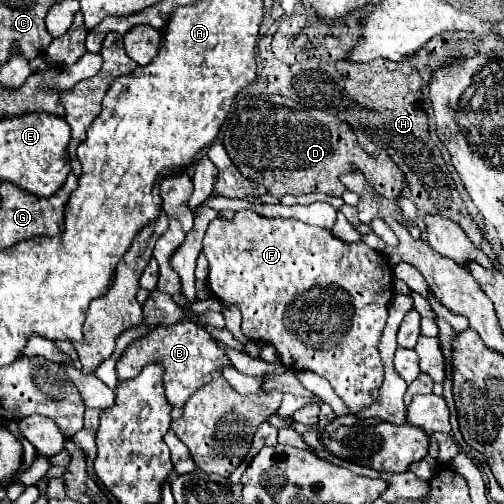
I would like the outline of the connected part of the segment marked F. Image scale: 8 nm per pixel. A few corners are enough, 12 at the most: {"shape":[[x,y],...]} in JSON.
{"shape":[[236,212],[204,234],[250,342],[372,404],[392,268],[364,242]]}

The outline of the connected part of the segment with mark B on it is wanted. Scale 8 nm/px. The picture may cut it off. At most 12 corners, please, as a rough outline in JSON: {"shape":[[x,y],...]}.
{"shape":[[194,322],[156,326],[116,364],[118,380],[164,368],[170,406],[222,374],[224,352]]}

